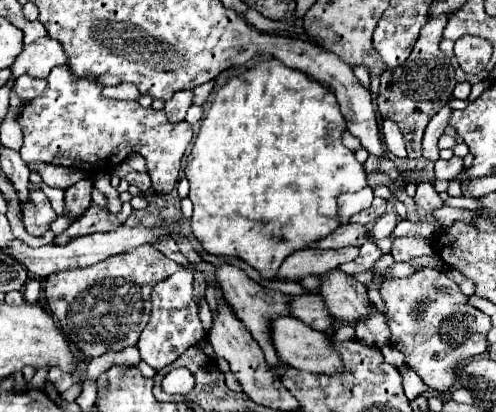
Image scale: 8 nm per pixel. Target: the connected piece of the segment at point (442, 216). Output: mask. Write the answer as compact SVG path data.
M446 205L434 210L433 214L445 227L449 227L456 220L470 224L478 219L478 215L471 210L452 208Z

